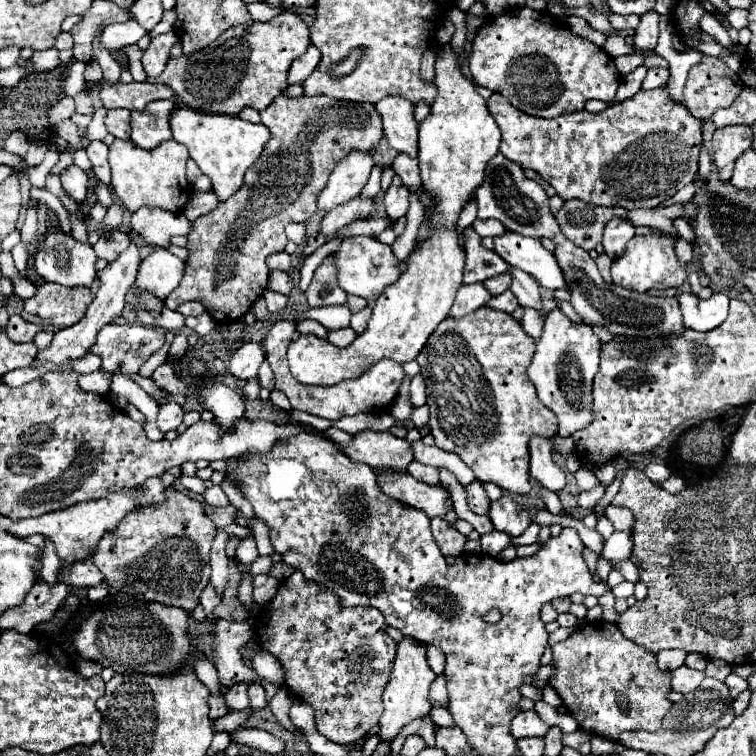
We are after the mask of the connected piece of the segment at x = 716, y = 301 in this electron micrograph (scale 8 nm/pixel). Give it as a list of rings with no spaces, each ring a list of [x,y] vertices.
[[[679,293],[677,301],[685,325],[695,331],[711,331],[727,319],[729,297],[723,293],[713,293],[709,299],[699,299],[695,293]]]

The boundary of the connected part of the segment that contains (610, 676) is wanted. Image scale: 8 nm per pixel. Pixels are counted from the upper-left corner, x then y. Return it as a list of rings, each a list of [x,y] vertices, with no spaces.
[[[599,619],[599,621],[591,621],[591,623],[587,623],[585,627],[573,631],[573,635],[567,637],[565,641],[555,643],[555,645],[553,645],[553,665],[555,665],[557,673],[555,673],[555,677],[549,681],[551,687],[555,687],[555,691],[557,691],[559,697],[563,699],[563,705],[565,705],[567,713],[577,719],[579,729],[583,729],[583,731],[587,731],[587,733],[591,733],[591,735],[599,735],[599,737],[609,739],[609,741],[617,741],[623,731],[659,731],[661,725],[663,725],[665,715],[667,715],[667,713],[671,711],[671,707],[673,707],[673,701],[667,697],[667,695],[671,693],[671,673],[669,673],[669,671],[661,671],[661,669],[657,667],[655,655],[653,655],[651,651],[647,651],[645,647],[639,647],[639,645],[631,643],[631,641],[619,631],[619,627],[617,627],[615,623],[607,623],[607,621],[601,621],[601,619]]]

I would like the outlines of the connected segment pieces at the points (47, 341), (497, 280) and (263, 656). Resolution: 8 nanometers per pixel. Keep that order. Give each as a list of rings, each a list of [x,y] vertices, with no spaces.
[[[47,329],[47,331],[39,331],[37,335],[35,335],[35,339],[33,339],[33,343],[35,343],[35,347],[37,347],[37,351],[43,351],[43,349],[47,349],[49,345],[51,345],[51,339],[53,339],[53,331],[51,329]]]
[[[507,271],[507,273],[495,275],[495,277],[487,279],[483,285],[489,289],[489,293],[491,293],[491,295],[501,295],[501,293],[503,293],[503,291],[507,291],[507,289],[509,289],[509,285],[511,285],[511,273]]]
[[[261,649],[261,651],[255,653],[253,669],[263,681],[269,681],[269,683],[275,683],[275,685],[283,685],[283,679],[285,679],[283,667],[269,651]]]

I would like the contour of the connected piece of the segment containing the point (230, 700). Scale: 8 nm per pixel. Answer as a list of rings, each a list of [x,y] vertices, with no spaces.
[[[235,683],[227,693],[225,693],[225,703],[231,711],[243,711],[249,707],[249,697],[247,697],[247,683]]]

